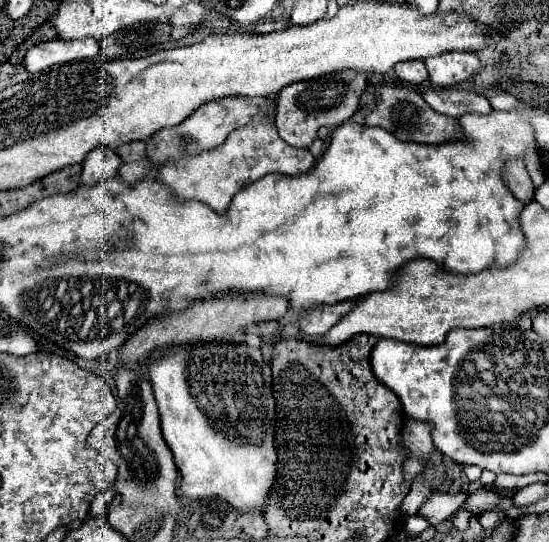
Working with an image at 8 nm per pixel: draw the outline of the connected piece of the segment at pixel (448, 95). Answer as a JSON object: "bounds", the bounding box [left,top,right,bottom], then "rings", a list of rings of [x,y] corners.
{"bounds":[423,87,493,118],"rings":[[[429,87],[423,91],[423,99],[437,111],[449,117],[458,118],[466,113],[489,115],[493,107],[489,105],[485,95],[463,91],[455,87]]]}

